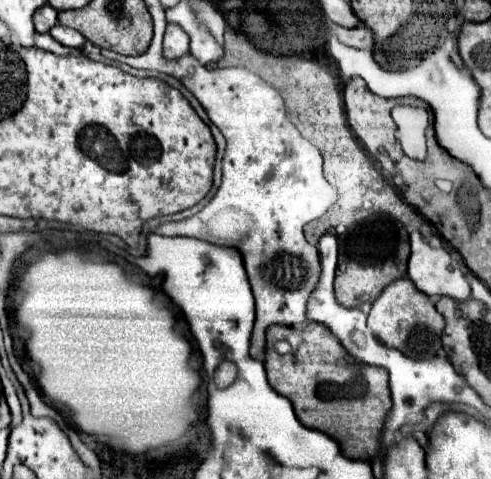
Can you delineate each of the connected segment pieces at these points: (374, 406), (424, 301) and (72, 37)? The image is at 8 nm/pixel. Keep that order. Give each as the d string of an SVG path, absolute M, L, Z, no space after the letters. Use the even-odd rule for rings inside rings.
M310 322L304 328L272 326L266 332L266 342L268 342L268 346L266 346L264 364L266 364L268 382L272 384L272 388L276 392L280 392L282 396L286 396L292 402L298 420L304 426L326 432L328 436L338 440L344 456L348 456L348 458L352 458L352 460L374 458L380 448L380 438L382 438L382 428L384 428L386 416L392 408L392 398L390 398L390 388L388 388L388 372L384 372L382 368L352 360L344 352L344 348L340 348L340 344L332 336L332 332L328 332L328 328L324 328L322 324ZM278 340L288 340L292 344L292 352L278 354L274 348L274 344Z
M410 278L394 280L384 288L384 292L372 304L368 314L368 328L384 346L396 348L408 358L434 358L442 350L440 334L444 330L444 318L438 314L432 300L420 292Z
M56 24L52 30L50 30L50 36L54 38L54 40L58 40L60 44L64 44L64 46L70 46L70 48L82 48L84 46L84 36L80 34L80 32L76 32L76 30L72 30L72 28L66 28L66 26L62 26L62 24Z

